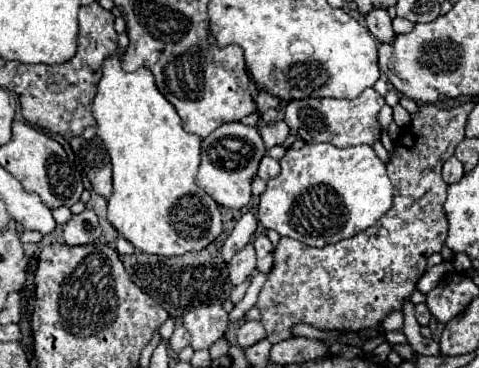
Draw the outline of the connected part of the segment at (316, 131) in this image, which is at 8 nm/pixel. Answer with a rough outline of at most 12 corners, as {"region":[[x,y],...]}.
{"region":[[375,88],[355,100],[303,98],[285,122],[305,142],[373,144],[385,100]]}

